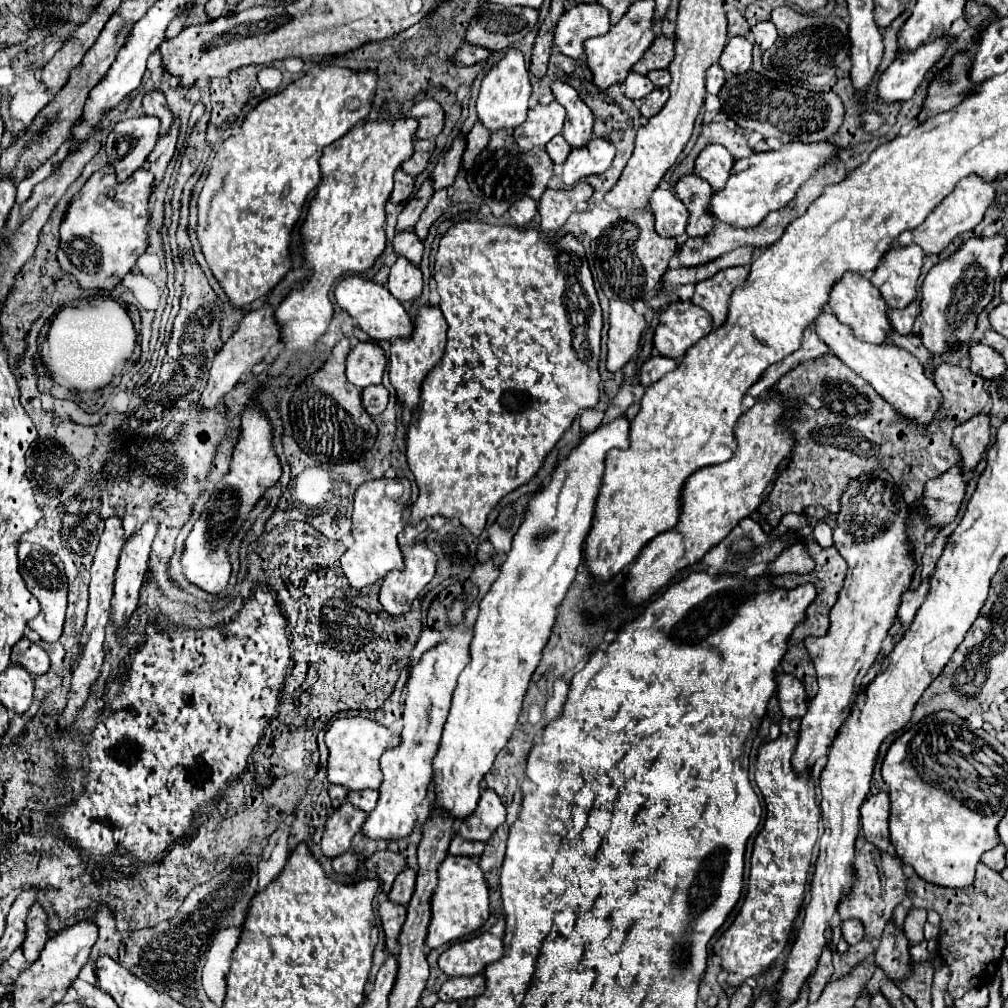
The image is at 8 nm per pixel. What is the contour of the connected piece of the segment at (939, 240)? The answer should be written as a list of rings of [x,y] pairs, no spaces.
[[[971,174],[969,178],[959,182],[959,186],[925,218],[925,222],[917,226],[917,230],[909,230],[907,234],[901,234],[893,246],[917,244],[923,248],[925,254],[939,254],[955,236],[973,230],[983,220],[987,208],[995,202],[995,186],[997,186],[997,180],[987,182],[987,180],[981,180],[977,174]]]

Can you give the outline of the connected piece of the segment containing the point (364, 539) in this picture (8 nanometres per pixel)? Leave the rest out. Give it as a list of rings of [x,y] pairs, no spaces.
[[[407,478],[371,480],[357,488],[353,502],[353,546],[341,556],[341,568],[349,586],[361,592],[383,580],[391,570],[403,570],[403,554],[397,544],[397,534],[403,530],[407,510],[411,506],[411,486]]]

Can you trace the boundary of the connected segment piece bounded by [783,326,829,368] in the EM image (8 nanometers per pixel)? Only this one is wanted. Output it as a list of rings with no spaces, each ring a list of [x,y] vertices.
[[[809,326],[803,332],[803,344],[801,344],[801,348],[795,354],[791,354],[783,364],[785,364],[785,368],[795,368],[795,366],[799,366],[799,364],[803,364],[807,360],[821,358],[827,352],[829,352],[827,350],[827,344],[823,344],[821,338],[815,334],[815,328]]]

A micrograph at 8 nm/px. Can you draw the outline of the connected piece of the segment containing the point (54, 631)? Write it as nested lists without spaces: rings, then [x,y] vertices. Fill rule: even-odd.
[[[21,542],[19,544],[19,572],[29,588],[29,592],[39,600],[41,612],[27,624],[33,632],[41,636],[45,642],[57,642],[63,632],[65,624],[65,610],[67,610],[67,578],[63,570],[63,562],[51,554],[47,548],[31,542]]]

